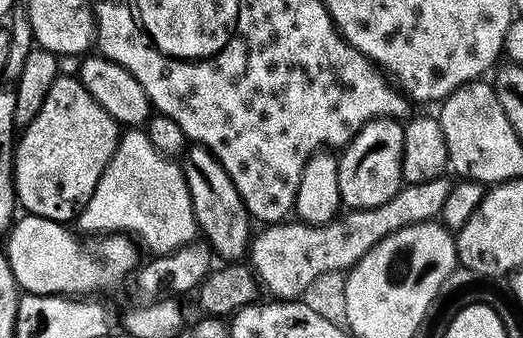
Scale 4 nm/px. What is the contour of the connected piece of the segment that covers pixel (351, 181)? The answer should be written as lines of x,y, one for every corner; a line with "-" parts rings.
392,117
369,121
341,150
338,157
338,178
342,205
347,210
370,209
388,203
404,185
402,156
404,155
403,122

